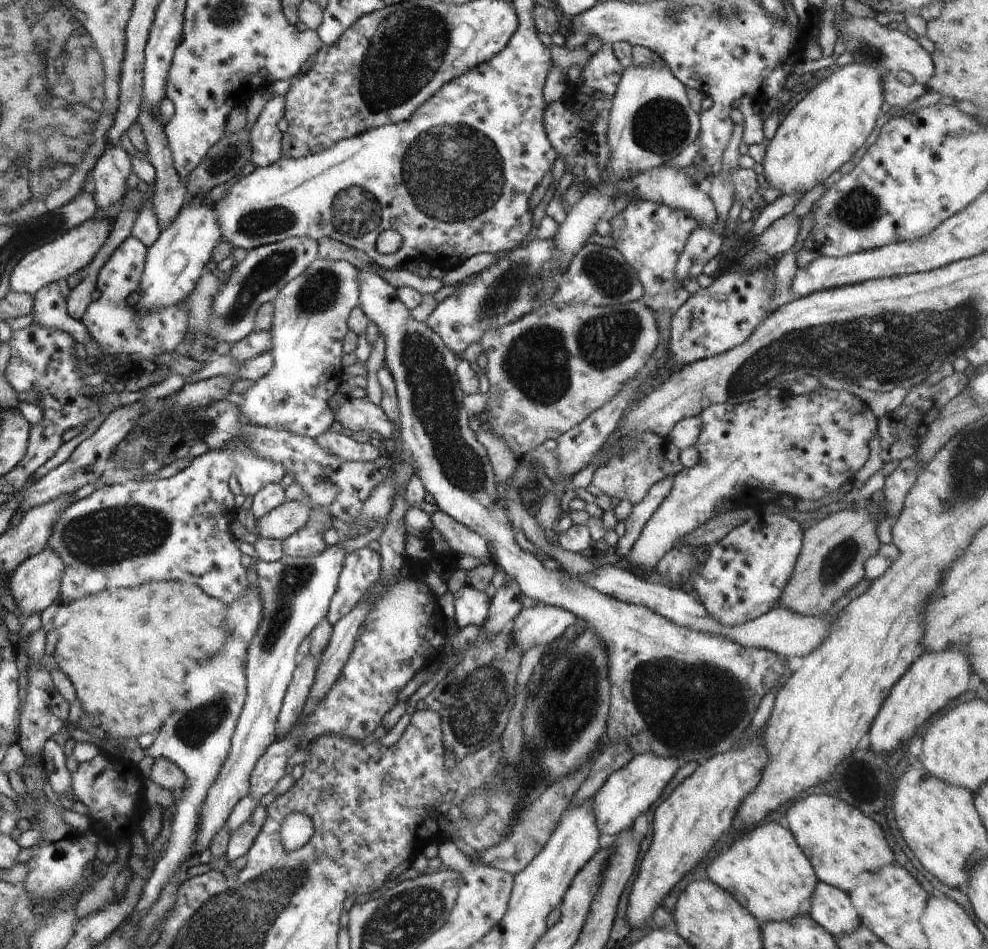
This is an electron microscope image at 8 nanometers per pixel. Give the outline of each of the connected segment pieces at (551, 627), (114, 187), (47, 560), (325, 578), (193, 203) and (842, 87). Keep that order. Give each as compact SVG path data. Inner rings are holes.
M542 604L526 607L510 628L512 643L517 643L523 652L536 646L549 645L560 638L566 628L574 625L577 619L569 611L554 606Z
M110 145L90 171L94 182L94 199L97 207L106 209L123 199L127 179L132 173L130 156L122 147Z
M50 546L38 554L28 557L19 565L19 568L10 577L10 590L12 590L12 596L18 608L23 613L23 618L31 616L34 612L41 613L54 602L62 589L62 578L66 570L67 566L64 566L60 554L56 554L56 550L52 550Z
M340 535L335 545L327 547L317 556L296 557L283 555L280 560L266 562L257 558L256 574L260 598L264 604L264 618L254 634L245 662L246 698L231 738L231 748L218 778L210 786L206 800L202 802L200 828L196 832L194 855L207 855L214 836L224 828L234 807L250 792L250 775L256 762L275 742L276 718L282 708L283 698L290 684L296 663L298 647L324 618L330 601L336 594L338 576L344 566L346 552L342 542L351 539Z
M203 193L192 200L189 200L181 209L180 215L168 227L162 230L160 237L148 248L147 266L144 266L143 277L140 278L140 295L136 296L137 306L142 311L153 309L164 309L184 302L196 287L197 281L206 269L209 260L212 259L212 251L218 246L222 236L215 216L215 208L206 206L202 199Z
M847 64L818 82L802 100L797 102L788 115L782 117L774 137L766 142L763 174L767 178L768 186L779 189L783 194L798 190L806 194L817 184L824 182L833 172L839 170L842 164L852 160L854 154L864 148L864 142L876 126L880 108L884 103L883 72L880 68L866 66L866 64Z

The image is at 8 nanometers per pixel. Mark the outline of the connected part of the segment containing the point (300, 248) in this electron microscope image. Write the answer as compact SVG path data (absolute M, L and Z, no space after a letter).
M289 237L288 239L271 243L255 250L252 250L240 264L236 264L233 268L232 275L228 278L228 282L223 284L221 292L217 295L213 303L213 320L209 327L208 334L218 343L225 341L230 346L238 343L242 338L251 334L253 324L256 322L258 308L262 304L270 303L275 300L277 293L297 275L300 275L309 265L318 257L317 251L319 242L309 237Z

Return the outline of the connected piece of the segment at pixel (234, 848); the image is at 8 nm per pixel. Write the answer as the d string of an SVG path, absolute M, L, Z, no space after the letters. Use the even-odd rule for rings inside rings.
M258 806L246 819L246 822L240 824L240 828L236 832L229 834L226 853L229 861L233 862L236 858L248 854L250 847L254 844L258 834L260 834L264 822L266 822L266 807Z

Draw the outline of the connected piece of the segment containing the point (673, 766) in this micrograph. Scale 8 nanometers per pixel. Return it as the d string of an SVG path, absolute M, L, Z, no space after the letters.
M652 752L634 755L623 768L616 770L606 780L604 787L592 798L600 833L614 836L632 827L636 818L647 812L660 798L678 769L678 760L673 757L662 757Z

